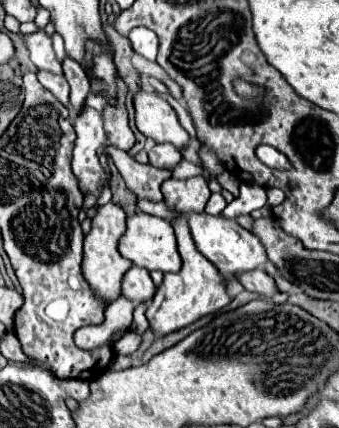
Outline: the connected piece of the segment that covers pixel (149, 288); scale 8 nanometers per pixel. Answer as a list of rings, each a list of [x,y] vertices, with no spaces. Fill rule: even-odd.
[[[131,267],[125,277],[123,277],[123,297],[129,299],[131,303],[139,305],[139,303],[147,303],[153,299],[155,295],[155,285],[151,281],[151,275],[147,269],[141,267]]]

